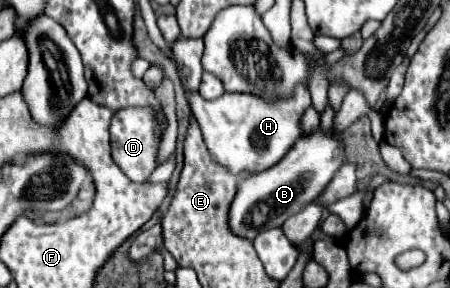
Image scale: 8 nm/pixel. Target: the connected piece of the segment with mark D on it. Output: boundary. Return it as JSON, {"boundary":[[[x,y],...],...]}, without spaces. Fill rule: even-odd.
{"boundary":[[[129,107],[121,109],[113,115],[110,124],[110,144],[113,161],[121,167],[121,171],[135,183],[145,183],[153,169],[157,167],[157,149],[159,141],[153,135],[153,113],[145,107]]]}

